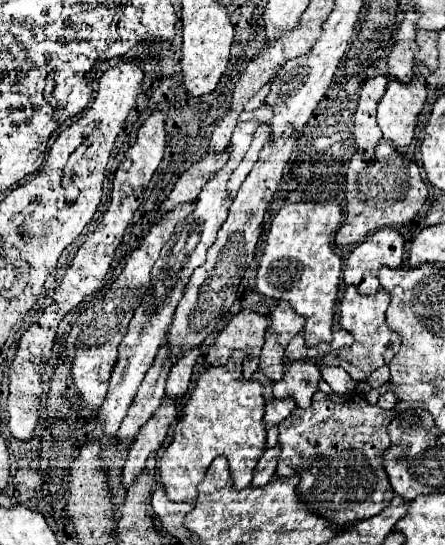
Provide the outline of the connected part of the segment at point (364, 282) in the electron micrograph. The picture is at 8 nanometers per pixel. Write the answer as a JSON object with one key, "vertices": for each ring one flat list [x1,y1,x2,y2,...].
{"vertices":[[392,227,368,235,368,239,350,253,342,275,344,283,356,285,364,295,376,293,380,289,378,269,382,265,398,267,404,259,404,245,406,239]]}

